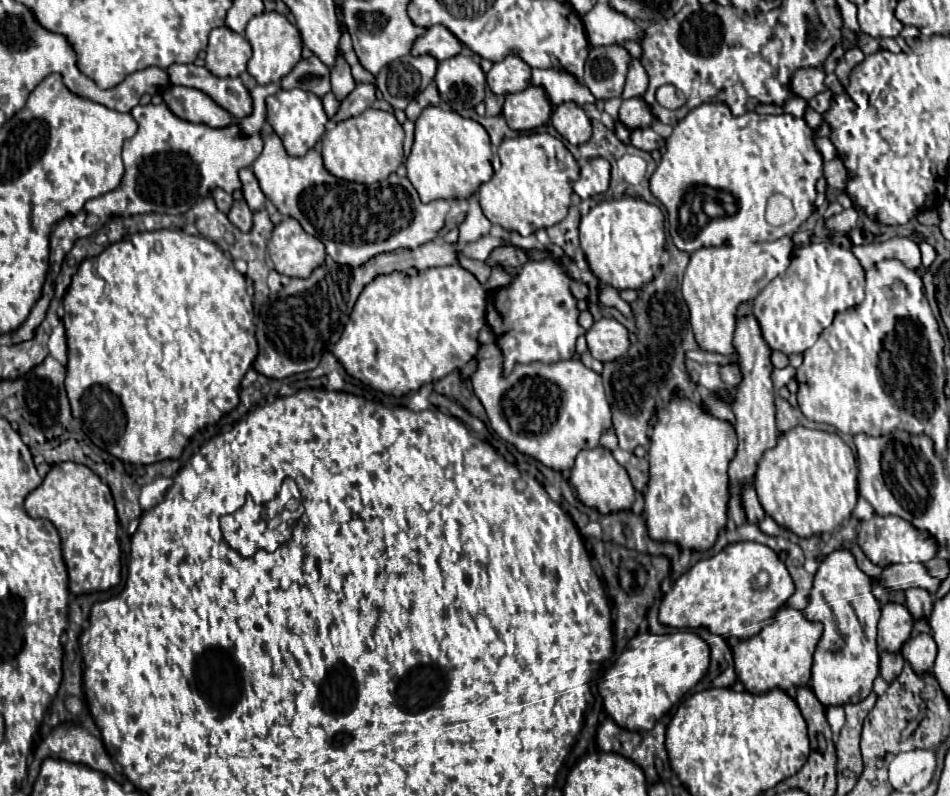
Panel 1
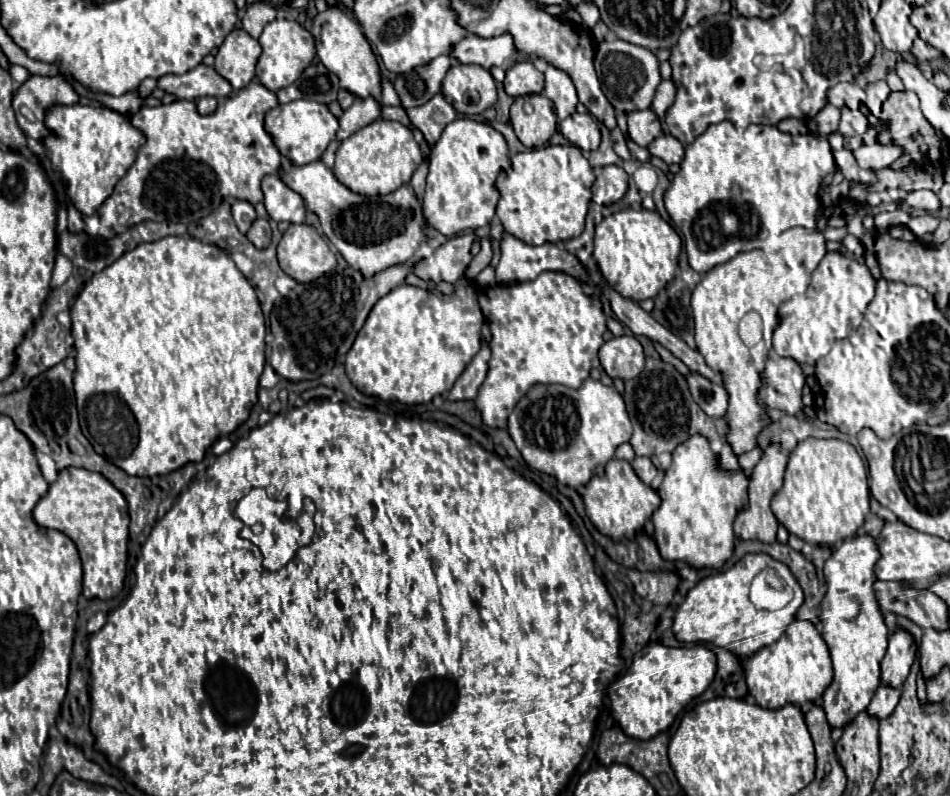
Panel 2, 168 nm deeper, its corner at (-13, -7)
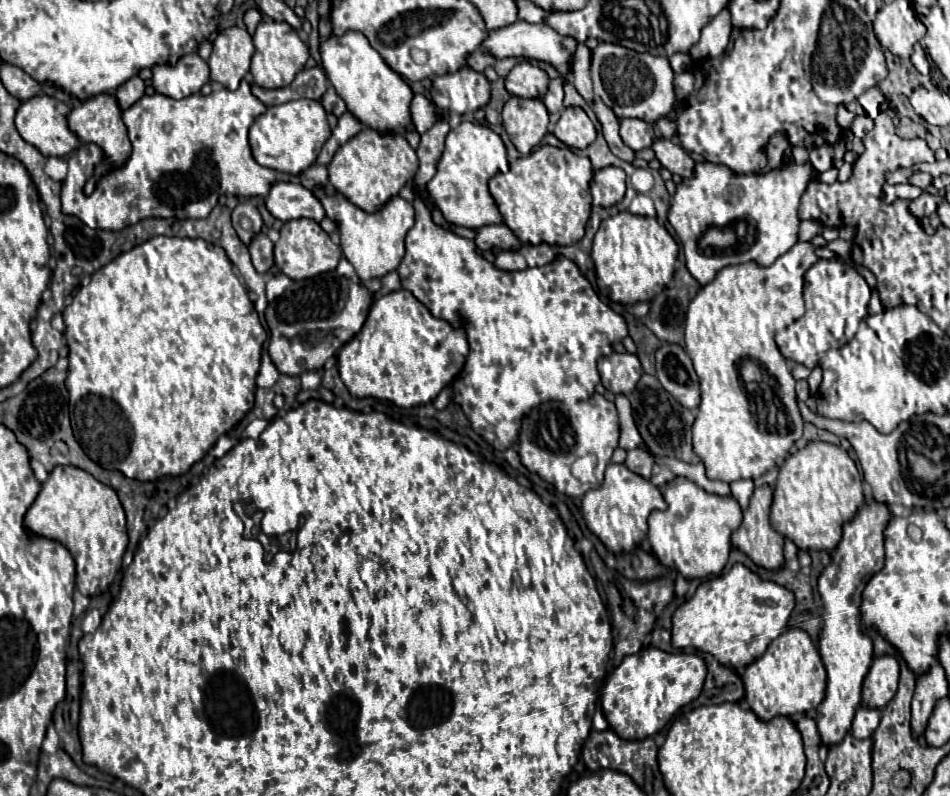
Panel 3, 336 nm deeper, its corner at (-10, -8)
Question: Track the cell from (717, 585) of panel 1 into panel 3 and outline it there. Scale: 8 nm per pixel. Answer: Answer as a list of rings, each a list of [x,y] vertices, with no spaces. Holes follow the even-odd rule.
[[[734,564],[728,574],[702,582],[696,594],[674,612],[672,646],[708,652],[722,666],[742,670],[760,658],[768,644],[786,630],[792,608],[794,594],[790,590],[780,584],[760,580],[746,566]],[[760,600],[772,600],[774,606],[766,606]]]

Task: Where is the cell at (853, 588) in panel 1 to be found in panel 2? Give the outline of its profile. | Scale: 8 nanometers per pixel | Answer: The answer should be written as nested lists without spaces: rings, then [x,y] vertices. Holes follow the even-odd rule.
[[[869,535],[853,537],[825,561],[827,593],[823,597],[821,625],[823,639],[829,645],[833,661],[833,683],[823,695],[823,709],[831,727],[845,727],[861,711],[867,709],[875,691],[881,685],[881,659],[887,651],[889,629],[885,625],[879,601],[875,597],[873,567],[879,559],[875,539]]]

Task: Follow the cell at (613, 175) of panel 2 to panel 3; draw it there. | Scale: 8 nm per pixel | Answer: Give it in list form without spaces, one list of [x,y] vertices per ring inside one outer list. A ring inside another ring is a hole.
[[[616,166],[602,168],[594,172],[590,192],[594,198],[594,206],[614,206],[624,198],[626,192],[626,174]]]

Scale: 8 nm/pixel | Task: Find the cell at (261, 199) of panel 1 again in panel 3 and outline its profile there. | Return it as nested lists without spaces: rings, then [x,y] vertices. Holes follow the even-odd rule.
[[[296,182],[274,184],[266,198],[266,208],[282,222],[294,218],[312,218],[320,222],[326,216],[322,202],[314,196],[314,192]]]

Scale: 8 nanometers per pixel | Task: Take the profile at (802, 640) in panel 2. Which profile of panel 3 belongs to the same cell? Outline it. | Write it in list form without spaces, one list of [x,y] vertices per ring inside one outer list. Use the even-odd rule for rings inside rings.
[[[788,628],[776,640],[770,642],[762,658],[752,662],[744,674],[744,690],[750,710],[764,722],[774,716],[794,716],[814,710],[824,700],[826,668],[820,660],[817,646],[804,630]]]

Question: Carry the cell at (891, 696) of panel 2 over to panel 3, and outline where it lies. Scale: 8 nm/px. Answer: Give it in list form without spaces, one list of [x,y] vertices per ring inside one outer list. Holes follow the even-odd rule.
[[[860,706],[856,710],[856,716],[854,716],[854,722],[852,722],[850,734],[854,738],[870,738],[872,732],[878,728],[878,724],[880,724],[880,710]]]

